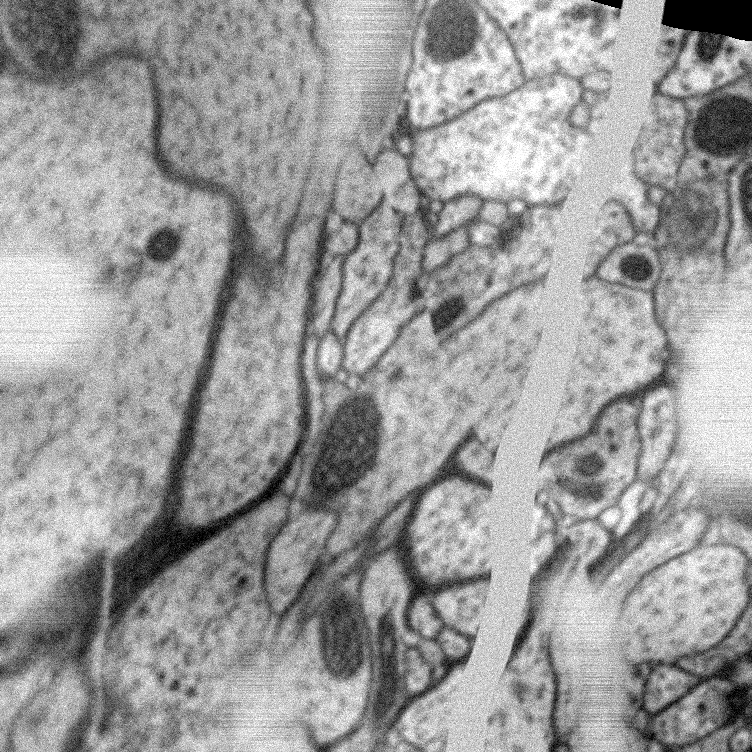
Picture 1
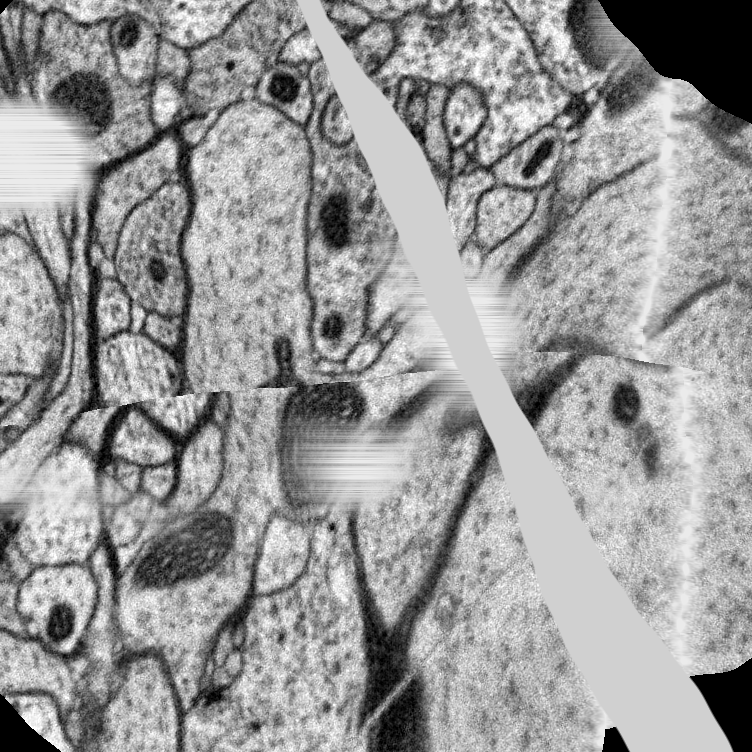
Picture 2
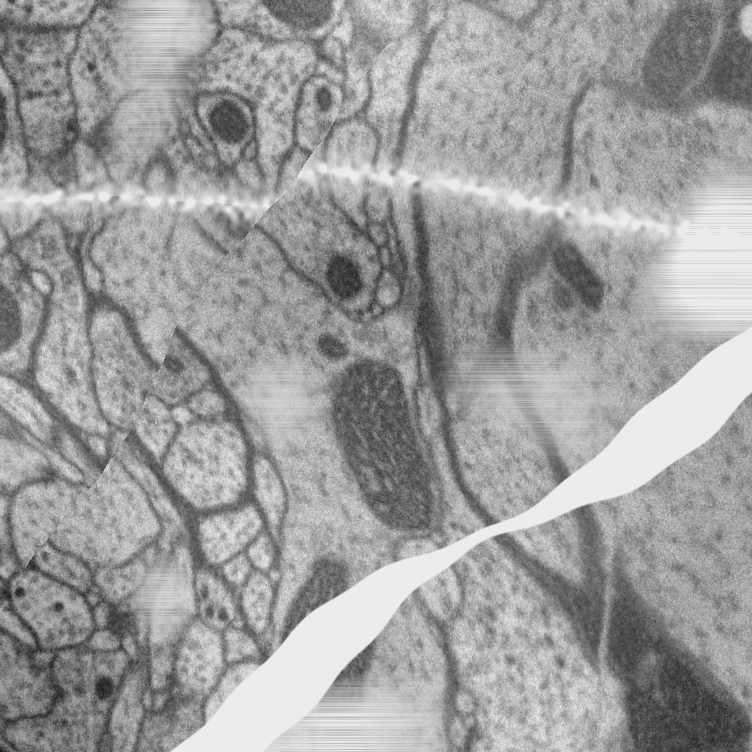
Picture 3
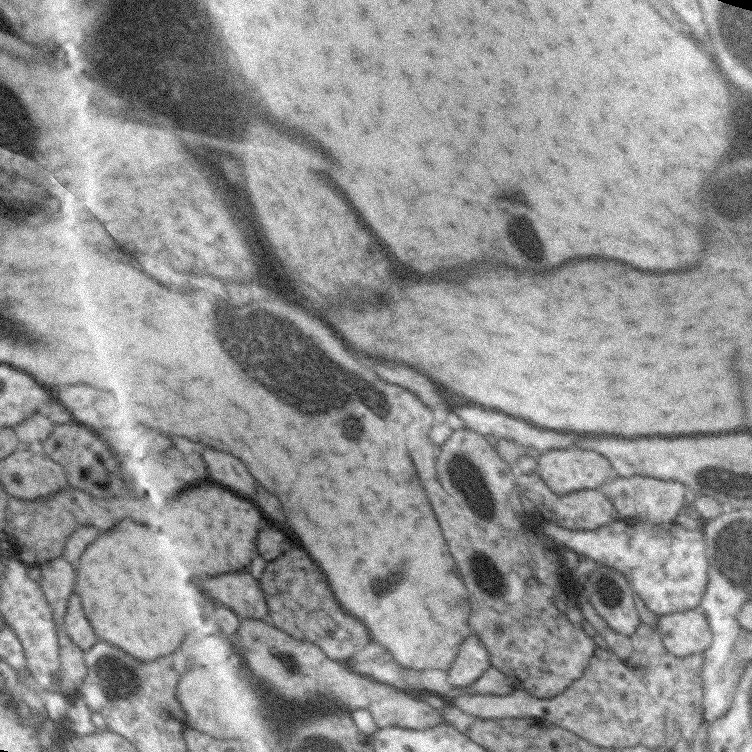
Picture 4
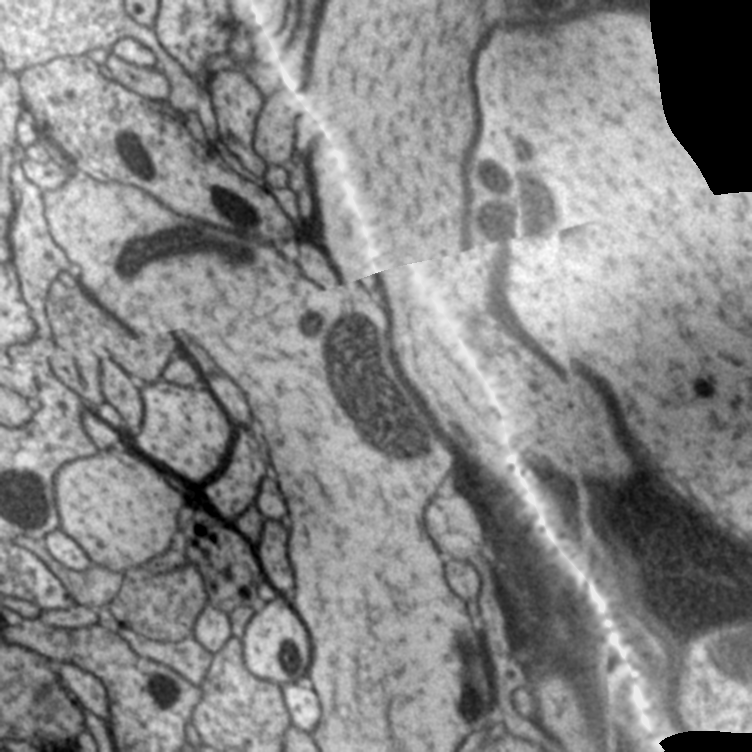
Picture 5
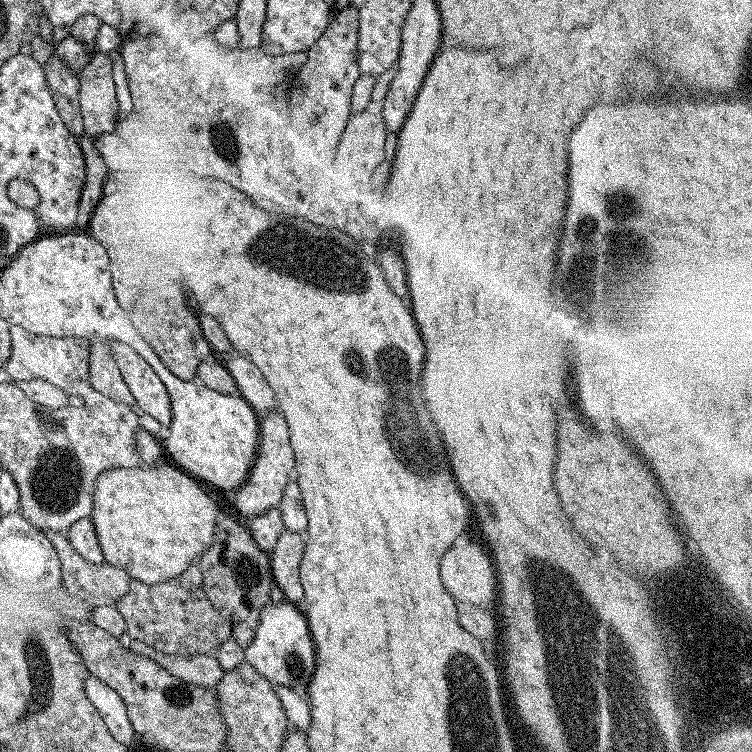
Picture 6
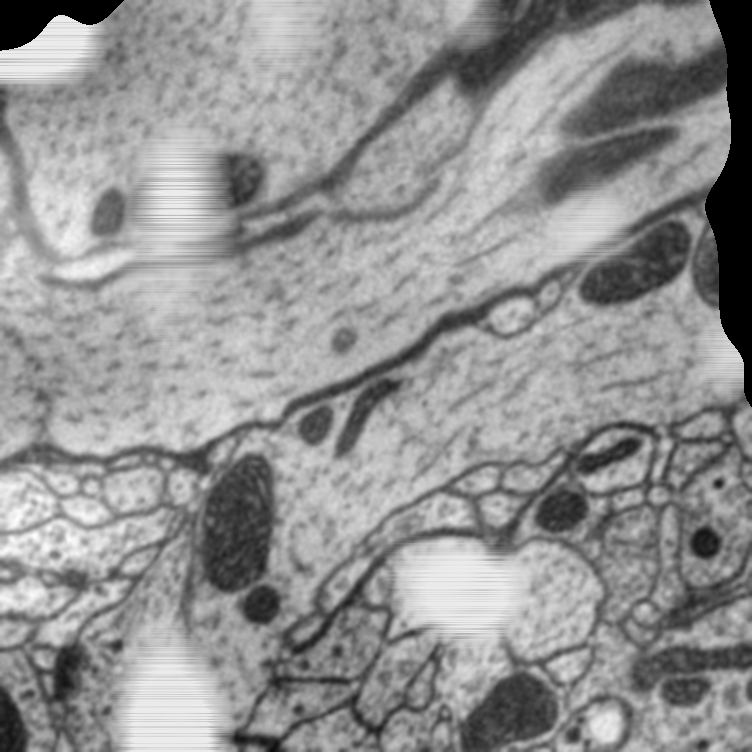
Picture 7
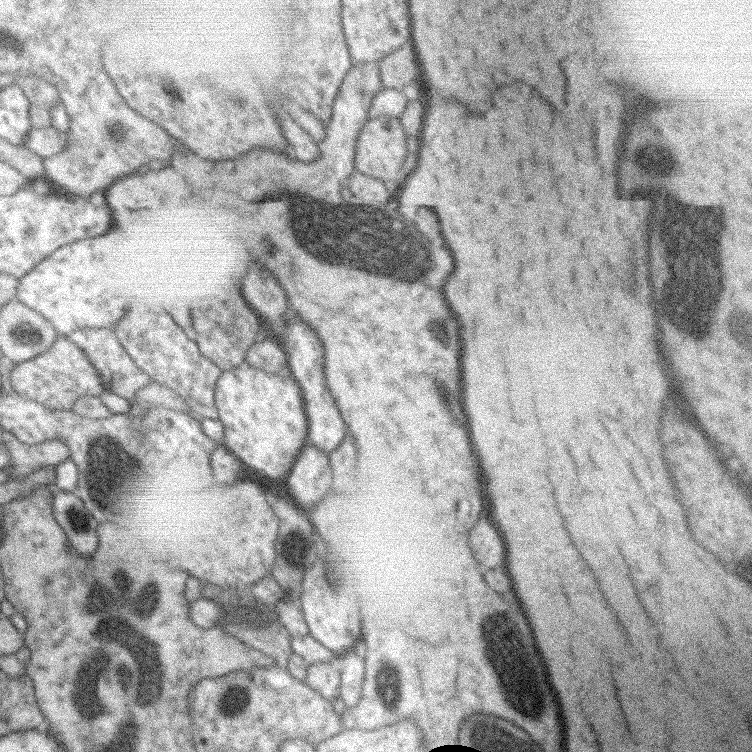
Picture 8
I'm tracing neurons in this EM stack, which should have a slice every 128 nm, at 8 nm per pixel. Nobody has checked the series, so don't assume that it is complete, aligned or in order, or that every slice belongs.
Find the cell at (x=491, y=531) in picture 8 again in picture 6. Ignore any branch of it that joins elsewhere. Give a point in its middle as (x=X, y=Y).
(x=466, y=575)

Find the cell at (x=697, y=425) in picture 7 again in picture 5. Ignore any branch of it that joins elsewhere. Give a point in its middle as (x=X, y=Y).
(x=298, y=747)

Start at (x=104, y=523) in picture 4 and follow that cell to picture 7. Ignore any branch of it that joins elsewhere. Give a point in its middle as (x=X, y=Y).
(x=630, y=567)

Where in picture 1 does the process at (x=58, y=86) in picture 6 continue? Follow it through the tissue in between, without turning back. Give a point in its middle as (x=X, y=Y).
(x=722, y=126)

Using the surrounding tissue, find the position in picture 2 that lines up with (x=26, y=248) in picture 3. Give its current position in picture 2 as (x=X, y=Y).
(x=163, y=78)

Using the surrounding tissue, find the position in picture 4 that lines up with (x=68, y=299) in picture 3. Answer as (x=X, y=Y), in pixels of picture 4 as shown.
(x=360, y=686)

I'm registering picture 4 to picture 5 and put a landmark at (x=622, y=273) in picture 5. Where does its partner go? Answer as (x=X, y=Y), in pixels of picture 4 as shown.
(x=444, y=132)

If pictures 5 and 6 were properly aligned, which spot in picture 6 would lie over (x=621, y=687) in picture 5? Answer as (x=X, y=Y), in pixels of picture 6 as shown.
(x=610, y=749)

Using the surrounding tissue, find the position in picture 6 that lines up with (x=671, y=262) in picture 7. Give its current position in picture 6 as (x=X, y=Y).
(x=460, y=741)

